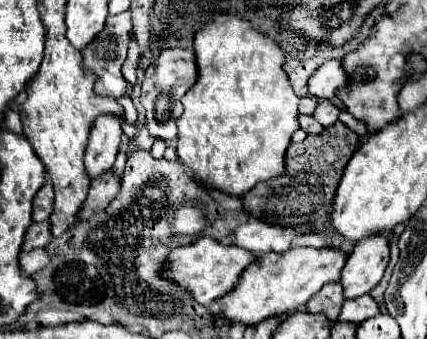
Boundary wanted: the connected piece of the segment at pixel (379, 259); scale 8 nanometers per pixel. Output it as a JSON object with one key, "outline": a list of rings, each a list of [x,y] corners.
{"outline":[[[369,235],[355,243],[343,271],[341,285],[347,299],[369,293],[383,277],[389,263],[389,241],[385,235]]]}

